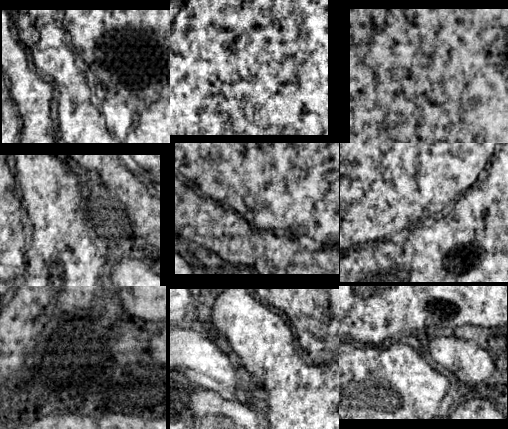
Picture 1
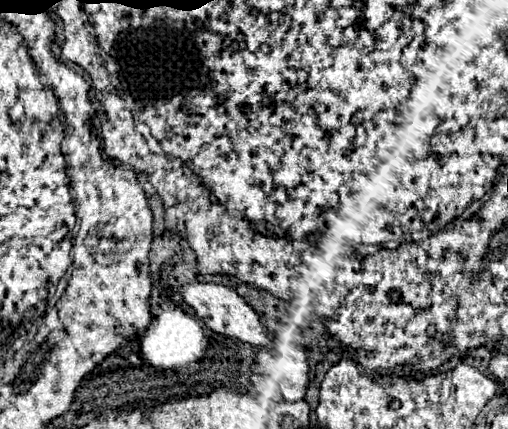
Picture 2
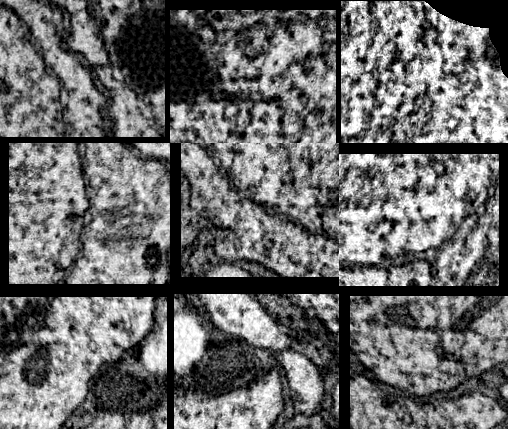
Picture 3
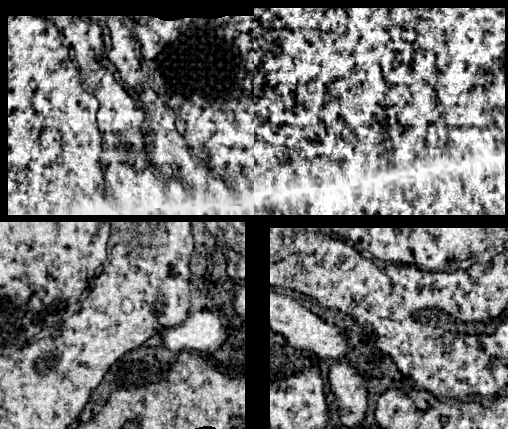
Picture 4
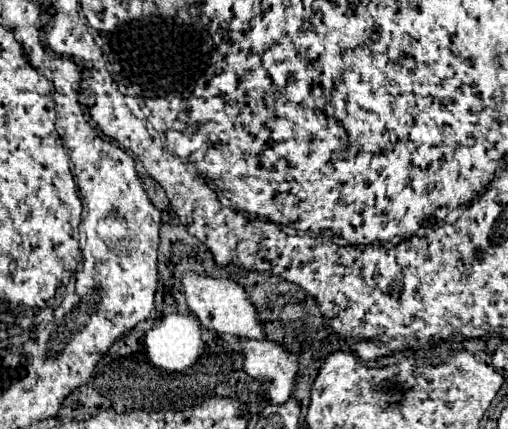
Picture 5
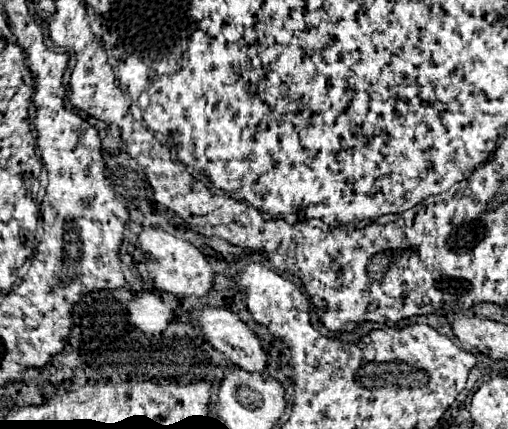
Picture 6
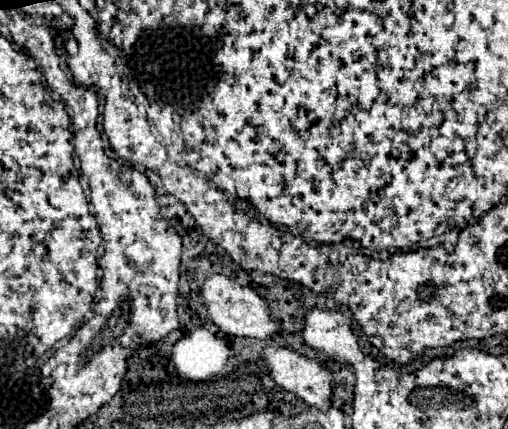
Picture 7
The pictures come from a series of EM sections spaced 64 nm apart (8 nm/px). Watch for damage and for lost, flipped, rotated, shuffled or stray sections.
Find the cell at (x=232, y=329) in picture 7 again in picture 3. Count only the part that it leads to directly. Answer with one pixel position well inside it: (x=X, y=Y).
(x=232, y=310)

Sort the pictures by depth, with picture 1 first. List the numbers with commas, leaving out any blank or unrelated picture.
1, 6, 7, 5, 2, 3, 4

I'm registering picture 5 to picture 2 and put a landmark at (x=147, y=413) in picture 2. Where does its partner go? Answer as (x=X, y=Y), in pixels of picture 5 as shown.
(x=148, y=411)

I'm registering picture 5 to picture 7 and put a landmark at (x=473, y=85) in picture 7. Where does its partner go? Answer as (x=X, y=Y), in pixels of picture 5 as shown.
(x=455, y=86)

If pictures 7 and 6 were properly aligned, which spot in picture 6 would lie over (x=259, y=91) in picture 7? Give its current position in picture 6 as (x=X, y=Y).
(x=231, y=43)

